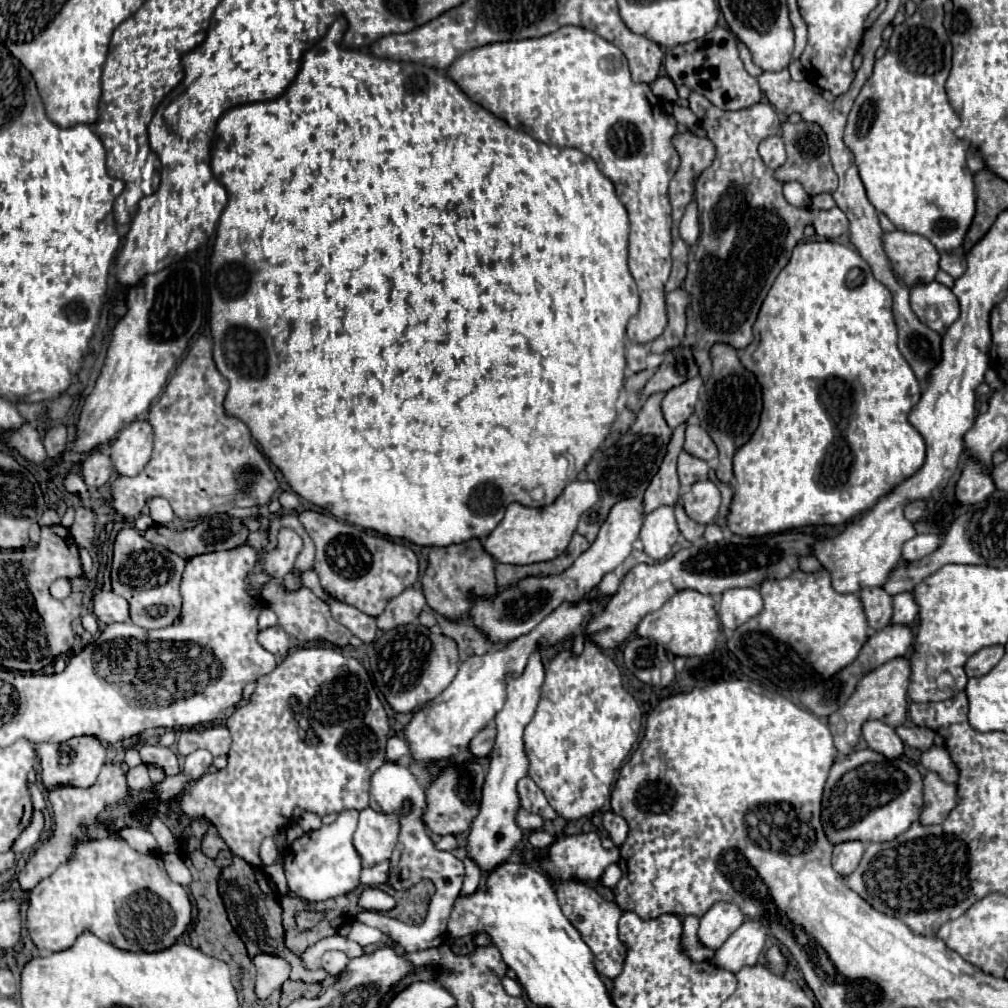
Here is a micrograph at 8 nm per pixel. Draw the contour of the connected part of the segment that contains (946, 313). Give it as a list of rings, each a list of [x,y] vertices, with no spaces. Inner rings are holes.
[[[917,282],[909,288],[911,310],[931,330],[943,334],[959,316],[959,302],[955,294],[939,282]],[[931,312],[935,316],[931,316]]]

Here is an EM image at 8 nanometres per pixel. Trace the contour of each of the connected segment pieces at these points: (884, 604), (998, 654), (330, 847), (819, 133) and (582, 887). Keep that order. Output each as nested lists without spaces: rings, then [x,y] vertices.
[[[863,588],[859,592],[859,598],[863,602],[869,628],[873,632],[883,630],[891,622],[891,614],[893,614],[891,596],[883,588]]]
[[[995,644],[995,646],[987,646],[987,648],[981,648],[979,652],[975,652],[969,660],[967,660],[965,671],[966,673],[978,673],[978,675],[985,675],[987,672],[998,664],[999,660],[1003,658],[1005,654],[1005,648],[1001,644]]]
[[[343,810],[335,822],[321,826],[319,830],[307,832],[293,844],[289,844],[289,850],[283,852],[283,862],[289,890],[295,896],[305,898],[309,902],[321,902],[347,894],[359,886],[359,874],[363,866],[361,856],[353,846],[353,832],[357,828],[357,818],[359,818],[357,810]]]
[[[805,120],[797,122],[797,124],[783,122],[781,138],[785,142],[787,162],[773,172],[775,178],[783,184],[785,182],[799,182],[809,196],[817,196],[823,192],[833,194],[835,186],[837,186],[837,178],[835,178],[835,172],[833,172],[831,160],[829,160],[829,148],[827,148],[827,140],[825,140],[821,126],[815,122],[805,122]]]
[[[595,832],[557,838],[549,846],[549,854],[537,858],[539,866],[547,874],[547,880],[555,888],[563,914],[571,918],[571,924],[581,934],[583,942],[591,948],[595,970],[599,972],[599,976],[605,978],[617,978],[621,974],[623,958],[627,952],[617,934],[617,922],[623,912],[619,910],[619,906],[615,906],[615,902],[607,896],[607,892],[603,892],[601,886],[601,876],[605,868],[617,860],[619,860],[619,848],[605,850]]]

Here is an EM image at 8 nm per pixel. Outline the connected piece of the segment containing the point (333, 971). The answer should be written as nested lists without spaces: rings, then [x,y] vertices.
[[[329,950],[323,954],[323,968],[327,970],[327,974],[331,976],[339,976],[345,966],[347,966],[349,958],[343,954],[343,952],[337,952],[337,950]]]

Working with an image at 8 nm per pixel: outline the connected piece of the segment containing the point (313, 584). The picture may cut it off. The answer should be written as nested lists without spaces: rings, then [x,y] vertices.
[[[307,570],[307,572],[297,572],[299,574],[299,578],[301,578],[301,584],[303,586],[307,586],[315,596],[319,596],[319,598],[323,598],[323,600],[329,600],[329,594],[321,588],[321,584],[319,584],[319,578],[317,578],[317,574],[313,572],[313,570]]]

